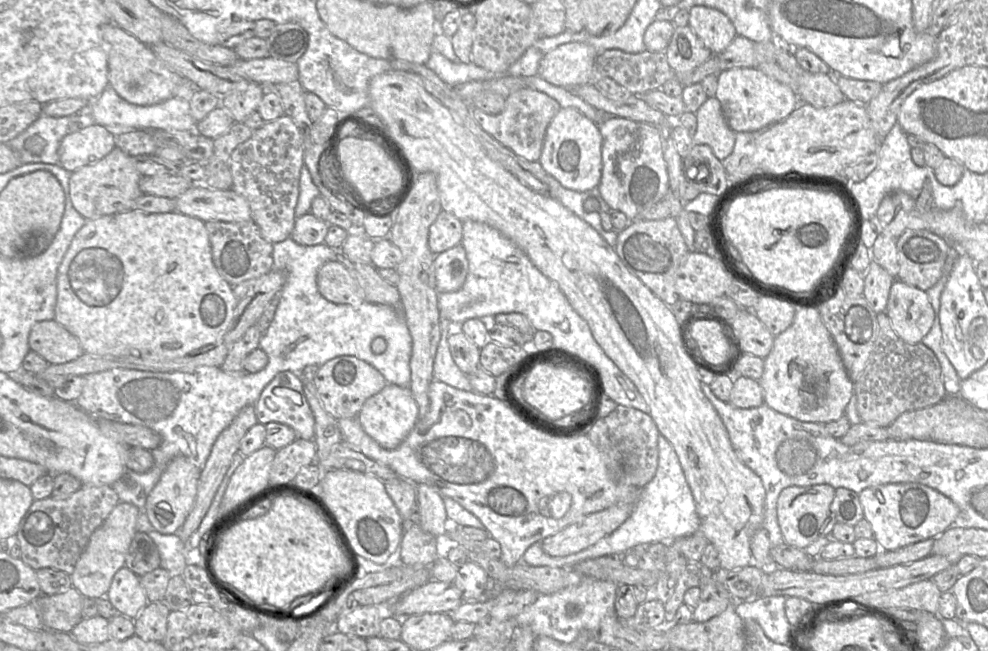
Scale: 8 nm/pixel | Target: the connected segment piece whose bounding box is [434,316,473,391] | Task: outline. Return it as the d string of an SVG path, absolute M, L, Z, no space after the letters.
M440 316L441 338L434 359L434 380L464 391L473 391L468 375L460 370L452 358L449 344L449 321Z

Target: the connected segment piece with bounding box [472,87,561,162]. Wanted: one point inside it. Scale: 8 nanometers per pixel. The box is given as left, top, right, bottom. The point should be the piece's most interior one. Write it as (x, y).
(521, 126)

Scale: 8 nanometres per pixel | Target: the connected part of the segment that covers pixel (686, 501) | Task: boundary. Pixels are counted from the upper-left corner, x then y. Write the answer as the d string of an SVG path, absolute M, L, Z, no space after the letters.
M661 434L658 436L657 446L658 465L655 475L640 490L640 497L631 515L616 530L587 549L568 556L550 556L542 549L541 541L538 541L525 551L522 561L530 566L573 568L578 562L586 559L607 555L622 556L634 547L646 547L652 543L670 544L676 539L697 532L700 526L700 519L679 458L671 443Z

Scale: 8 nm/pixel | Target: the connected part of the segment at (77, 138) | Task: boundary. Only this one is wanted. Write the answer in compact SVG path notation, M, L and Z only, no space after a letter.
M92 124L68 133L61 141L58 155L59 166L74 172L96 163L116 147L115 135L104 126Z

